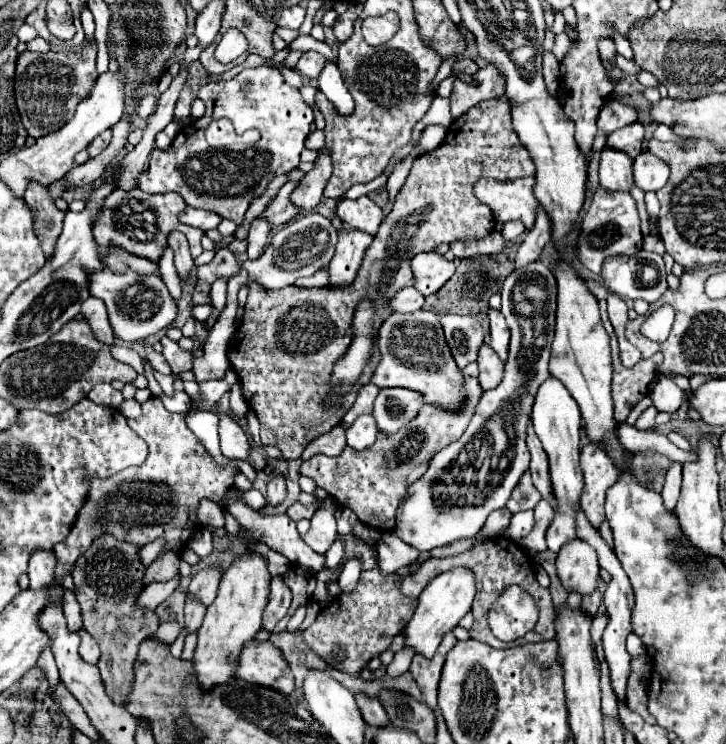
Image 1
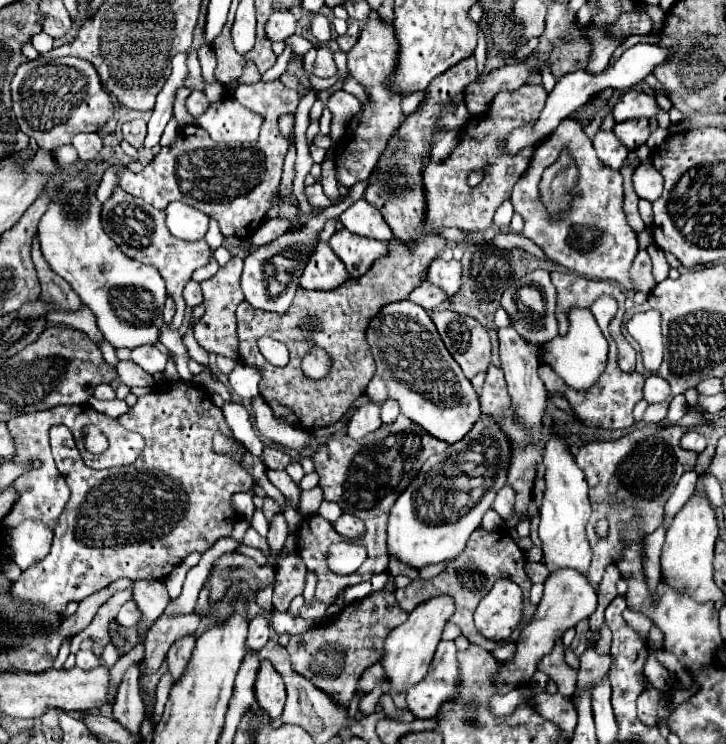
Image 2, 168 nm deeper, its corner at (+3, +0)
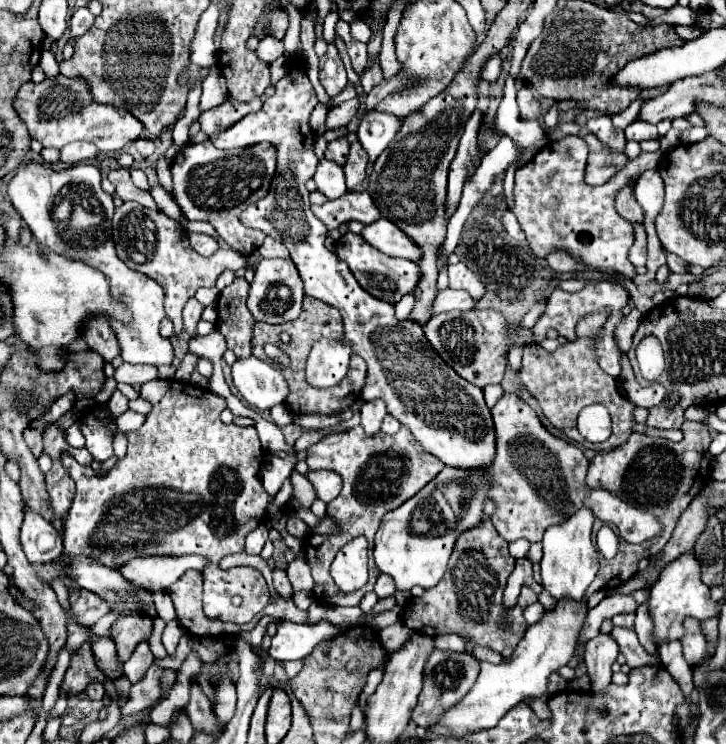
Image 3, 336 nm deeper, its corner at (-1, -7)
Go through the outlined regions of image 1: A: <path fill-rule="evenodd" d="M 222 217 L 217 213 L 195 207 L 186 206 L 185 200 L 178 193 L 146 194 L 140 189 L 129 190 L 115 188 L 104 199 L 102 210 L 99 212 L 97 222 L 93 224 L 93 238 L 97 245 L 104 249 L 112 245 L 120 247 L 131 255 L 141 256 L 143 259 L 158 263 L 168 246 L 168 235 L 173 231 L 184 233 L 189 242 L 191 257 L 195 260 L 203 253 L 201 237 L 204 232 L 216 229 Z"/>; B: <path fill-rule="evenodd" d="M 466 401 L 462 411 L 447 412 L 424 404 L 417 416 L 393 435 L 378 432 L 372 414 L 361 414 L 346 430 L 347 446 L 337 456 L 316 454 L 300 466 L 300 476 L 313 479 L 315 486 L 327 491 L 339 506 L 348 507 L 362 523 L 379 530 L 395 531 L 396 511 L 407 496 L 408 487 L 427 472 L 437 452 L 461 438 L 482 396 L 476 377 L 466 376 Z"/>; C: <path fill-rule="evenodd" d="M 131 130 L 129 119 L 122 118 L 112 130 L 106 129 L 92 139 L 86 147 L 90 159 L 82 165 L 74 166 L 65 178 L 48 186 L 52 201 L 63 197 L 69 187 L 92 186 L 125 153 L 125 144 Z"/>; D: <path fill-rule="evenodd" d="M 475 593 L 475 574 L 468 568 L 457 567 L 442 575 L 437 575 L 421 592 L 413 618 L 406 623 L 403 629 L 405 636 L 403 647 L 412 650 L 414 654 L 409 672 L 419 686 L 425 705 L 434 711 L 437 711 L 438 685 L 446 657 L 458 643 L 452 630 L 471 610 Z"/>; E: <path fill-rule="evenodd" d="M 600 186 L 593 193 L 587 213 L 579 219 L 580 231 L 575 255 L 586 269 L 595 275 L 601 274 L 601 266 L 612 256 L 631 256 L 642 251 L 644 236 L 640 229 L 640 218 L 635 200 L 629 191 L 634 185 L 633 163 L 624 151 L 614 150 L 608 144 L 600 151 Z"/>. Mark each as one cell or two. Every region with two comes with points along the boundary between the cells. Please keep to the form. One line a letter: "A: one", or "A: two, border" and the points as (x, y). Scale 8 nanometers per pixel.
A: two, border (186, 206), (177, 217), (183, 223), (204, 231)
B: two, border (378, 432), (372, 444), (363, 449), (357, 450), (347, 446)
C: two, border (112, 130), (108, 145), (99, 154), (90, 158)
D: two, border (451, 632), (447, 632), (442, 637), (432, 657), (425, 658), (420, 654), (414, 655)
E: two, border (600, 186), (608, 190), (626, 190), (628, 192)

